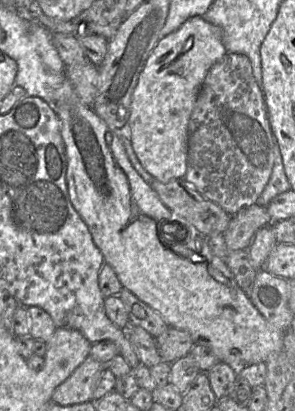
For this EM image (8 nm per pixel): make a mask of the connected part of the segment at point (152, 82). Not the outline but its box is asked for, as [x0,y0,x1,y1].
[127,16,226,182]

